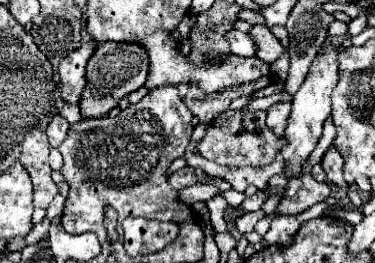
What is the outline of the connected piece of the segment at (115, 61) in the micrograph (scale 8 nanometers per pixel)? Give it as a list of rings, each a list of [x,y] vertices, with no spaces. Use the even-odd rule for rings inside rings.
[[[116,41],[100,43],[96,53],[88,61],[88,67],[86,67],[88,85],[86,85],[82,99],[80,99],[82,115],[86,119],[104,117],[112,107],[118,105],[120,97],[136,91],[138,87],[142,87],[146,83],[148,69],[150,69],[150,61],[148,61],[148,53],[144,53],[142,45],[126,43],[126,41],[122,41],[122,43],[116,43]]]

